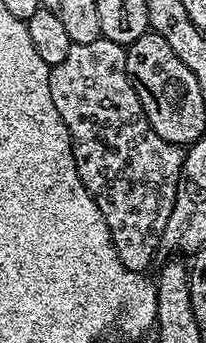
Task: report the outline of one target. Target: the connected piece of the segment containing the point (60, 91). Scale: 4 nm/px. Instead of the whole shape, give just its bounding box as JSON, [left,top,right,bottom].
[50,37,183,272]

